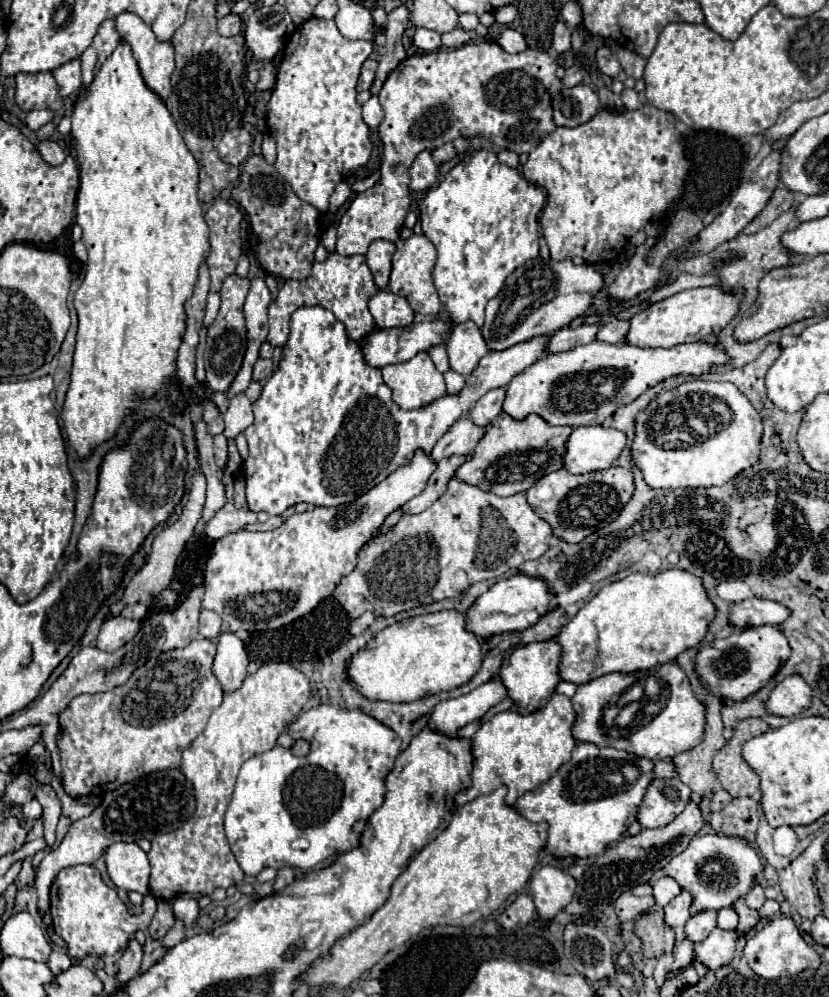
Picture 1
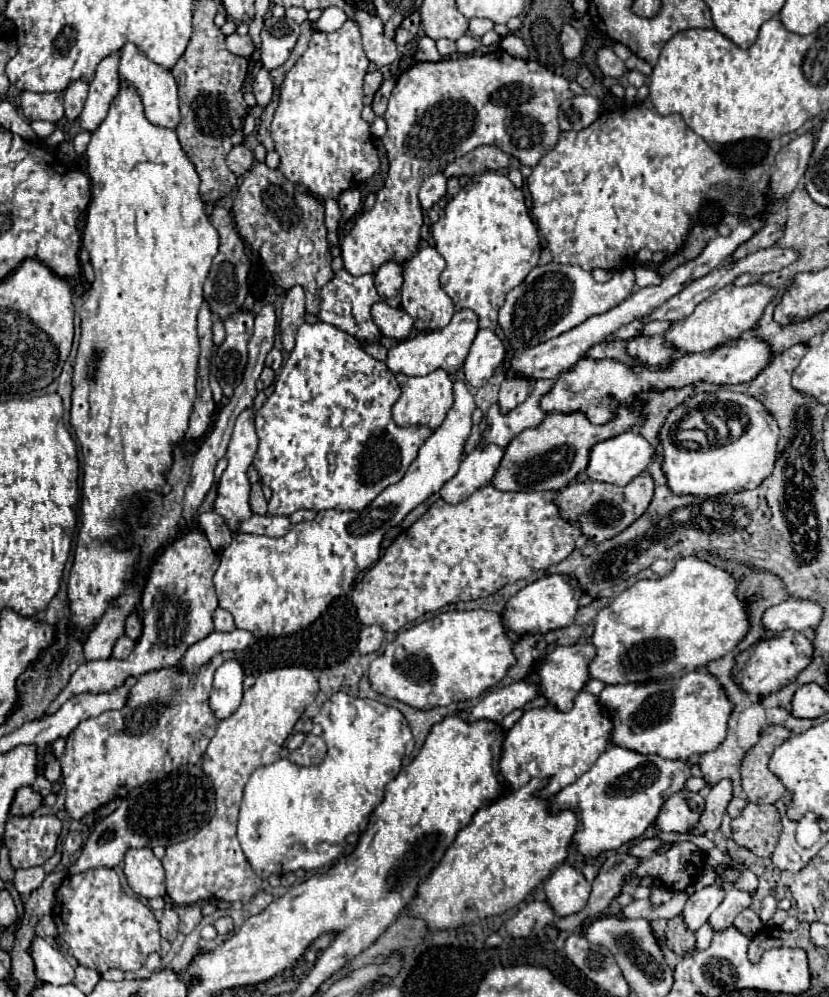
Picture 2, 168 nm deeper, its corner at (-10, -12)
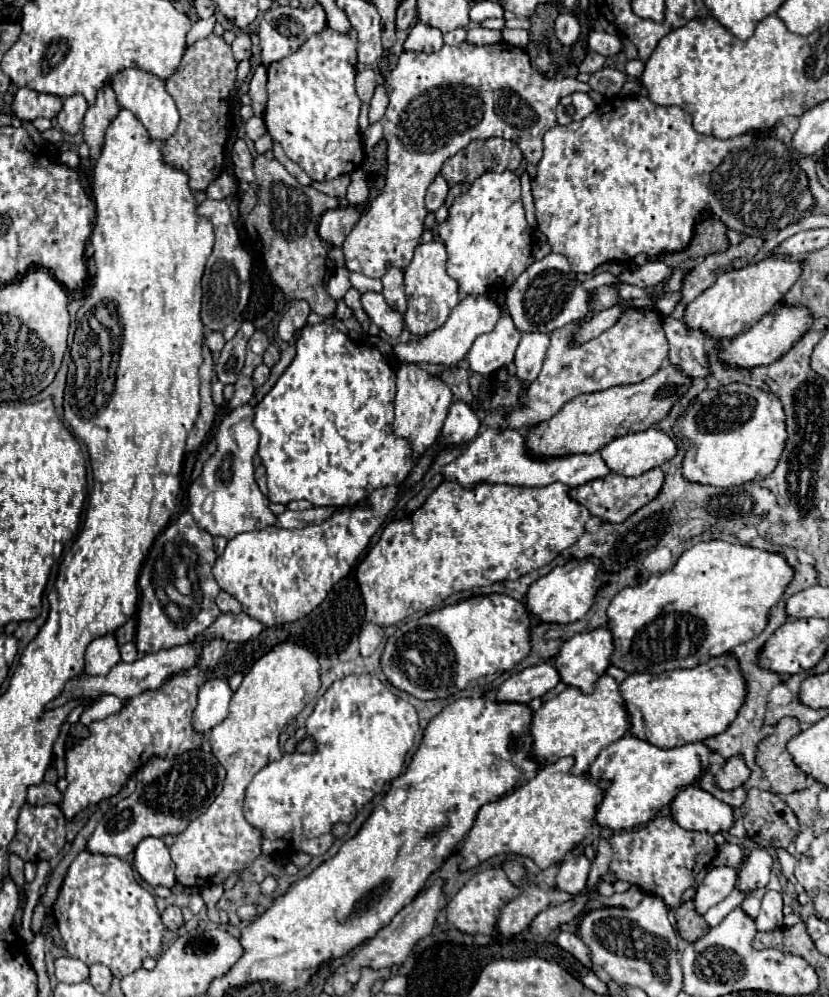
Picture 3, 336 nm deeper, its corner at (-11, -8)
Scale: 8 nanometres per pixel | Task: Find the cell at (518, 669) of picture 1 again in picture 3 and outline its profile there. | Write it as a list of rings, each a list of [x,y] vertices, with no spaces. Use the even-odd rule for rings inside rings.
[[[599,627],[587,633],[579,633],[573,635],[559,651],[559,655],[555,657],[555,667],[561,675],[561,681],[571,685],[571,687],[579,687],[583,693],[591,693],[595,691],[595,683],[601,675],[605,675],[609,663],[611,663],[611,655],[613,655],[613,635],[607,627]]]

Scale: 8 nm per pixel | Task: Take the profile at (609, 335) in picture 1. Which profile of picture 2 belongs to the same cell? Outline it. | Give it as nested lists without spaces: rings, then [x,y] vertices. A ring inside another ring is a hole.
[[[640,335],[632,341],[628,341],[626,353],[634,359],[642,359],[650,367],[666,367],[672,361],[674,349],[666,343],[666,339],[662,335],[654,335],[654,337]]]

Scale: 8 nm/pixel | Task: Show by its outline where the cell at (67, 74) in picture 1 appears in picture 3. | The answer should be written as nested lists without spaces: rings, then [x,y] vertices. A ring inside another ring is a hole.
[[[83,95],[67,97],[67,99],[63,101],[63,109],[61,109],[59,115],[57,115],[57,127],[59,127],[63,133],[75,135],[75,133],[81,129],[85,111],[87,111],[87,101],[85,101]]]

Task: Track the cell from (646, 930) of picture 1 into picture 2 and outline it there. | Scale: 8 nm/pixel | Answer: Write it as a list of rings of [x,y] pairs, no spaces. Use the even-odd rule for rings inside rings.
[[[682,915],[668,921],[666,927],[666,947],[676,955],[686,955],[696,949],[696,937],[692,931],[686,929]]]

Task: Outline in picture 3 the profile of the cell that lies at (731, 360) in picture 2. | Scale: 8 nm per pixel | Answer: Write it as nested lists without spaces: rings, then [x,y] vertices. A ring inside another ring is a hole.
[[[779,303],[771,313],[763,315],[763,319],[759,319],[757,325],[753,325],[749,331],[739,333],[737,337],[733,337],[733,341],[725,341],[721,345],[721,359],[725,365],[733,365],[733,367],[761,367],[761,365],[769,365],[773,361],[777,361],[779,357],[783,357],[813,325],[813,315],[805,305],[787,305],[787,303]]]

